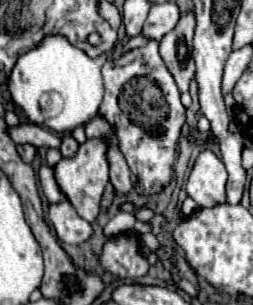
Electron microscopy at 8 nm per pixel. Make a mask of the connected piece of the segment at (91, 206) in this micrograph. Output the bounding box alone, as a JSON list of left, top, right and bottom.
[53,138,111,224]

